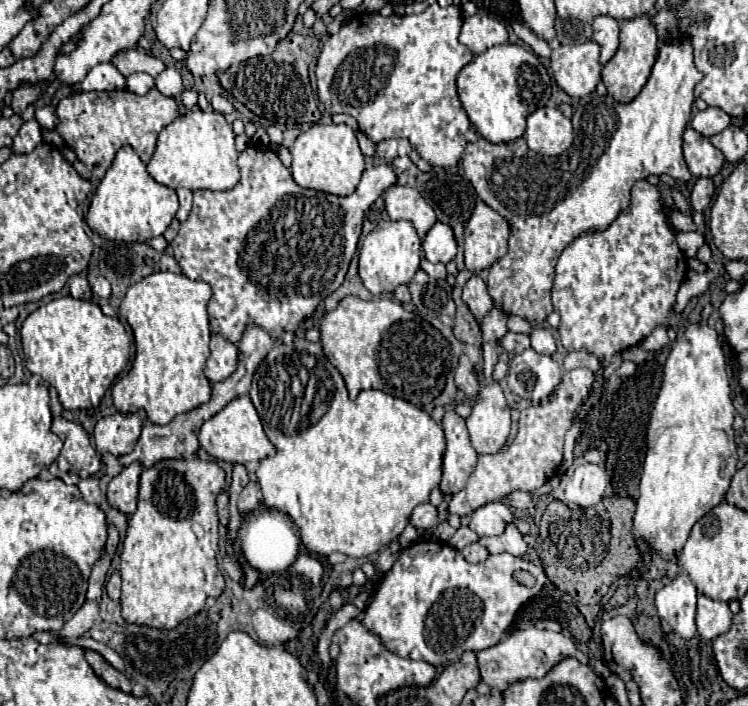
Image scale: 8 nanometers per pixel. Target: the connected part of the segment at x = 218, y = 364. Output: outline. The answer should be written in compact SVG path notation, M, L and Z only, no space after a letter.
M212 336L210 340L210 356L204 366L204 376L214 384L226 380L238 364L238 346L224 340L222 336Z

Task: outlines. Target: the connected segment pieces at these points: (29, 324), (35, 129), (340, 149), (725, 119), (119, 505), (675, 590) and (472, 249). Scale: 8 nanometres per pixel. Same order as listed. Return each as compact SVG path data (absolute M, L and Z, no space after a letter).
M72 296L56 298L38 310L34 310L20 328L22 350L26 358L26 368L32 374L40 374L50 386L56 388L64 410L86 410L98 406L104 392L116 380L116 376L126 368L130 358L130 338L116 316L106 316L98 304L88 300L74 300Z
M28 120L22 124L20 132L16 134L10 150L12 154L28 154L32 152L38 144L42 144L42 132L40 132L40 124L36 120Z
M312 124L306 132L302 132L292 152L292 176L294 182L302 188L322 190L336 196L348 196L356 190L360 176L364 172L364 154L360 152L356 134L346 124Z
M708 106L706 110L696 112L696 116L692 118L692 128L706 138L722 132L730 124L732 124L732 118L722 108L716 108L716 106Z
M132 462L126 466L118 476L114 476L108 484L108 504L126 516L136 512L136 494L138 494L138 480L140 480L142 466Z
M678 574L656 594L658 616L682 638L696 634L696 586L688 574Z
M478 200L464 228L466 268L476 274L500 260L508 250L508 234L508 222L496 210Z

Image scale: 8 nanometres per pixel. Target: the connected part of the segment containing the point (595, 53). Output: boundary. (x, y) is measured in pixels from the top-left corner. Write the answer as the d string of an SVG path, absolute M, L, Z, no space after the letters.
M590 40L586 44L556 46L550 56L550 68L556 84L572 98L594 92L600 82L600 46Z

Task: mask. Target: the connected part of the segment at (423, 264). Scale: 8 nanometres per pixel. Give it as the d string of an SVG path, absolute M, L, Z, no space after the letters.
M424 255L420 262L420 268L424 270L428 276L435 278L436 280L444 280L444 278L448 276L445 264L432 264L432 262L428 262L428 260L426 260Z

